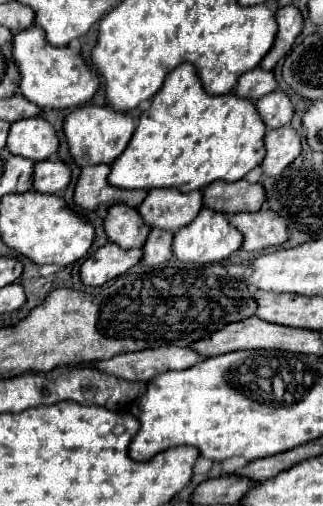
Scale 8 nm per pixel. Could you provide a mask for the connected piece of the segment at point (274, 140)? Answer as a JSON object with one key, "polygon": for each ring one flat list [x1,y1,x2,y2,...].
{"polygon":[[293,127,271,129,265,135,265,159,261,163,265,175,279,175,301,153,301,135]]}

